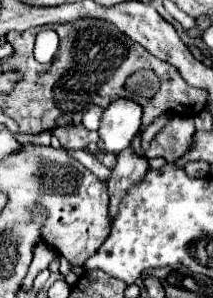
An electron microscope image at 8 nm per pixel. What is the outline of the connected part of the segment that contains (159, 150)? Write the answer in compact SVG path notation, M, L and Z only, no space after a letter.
M174 115L162 131L158 131L150 143L150 149L144 153L148 159L152 157L164 157L168 163L176 161L188 151L188 145L194 135L194 121L192 117Z

